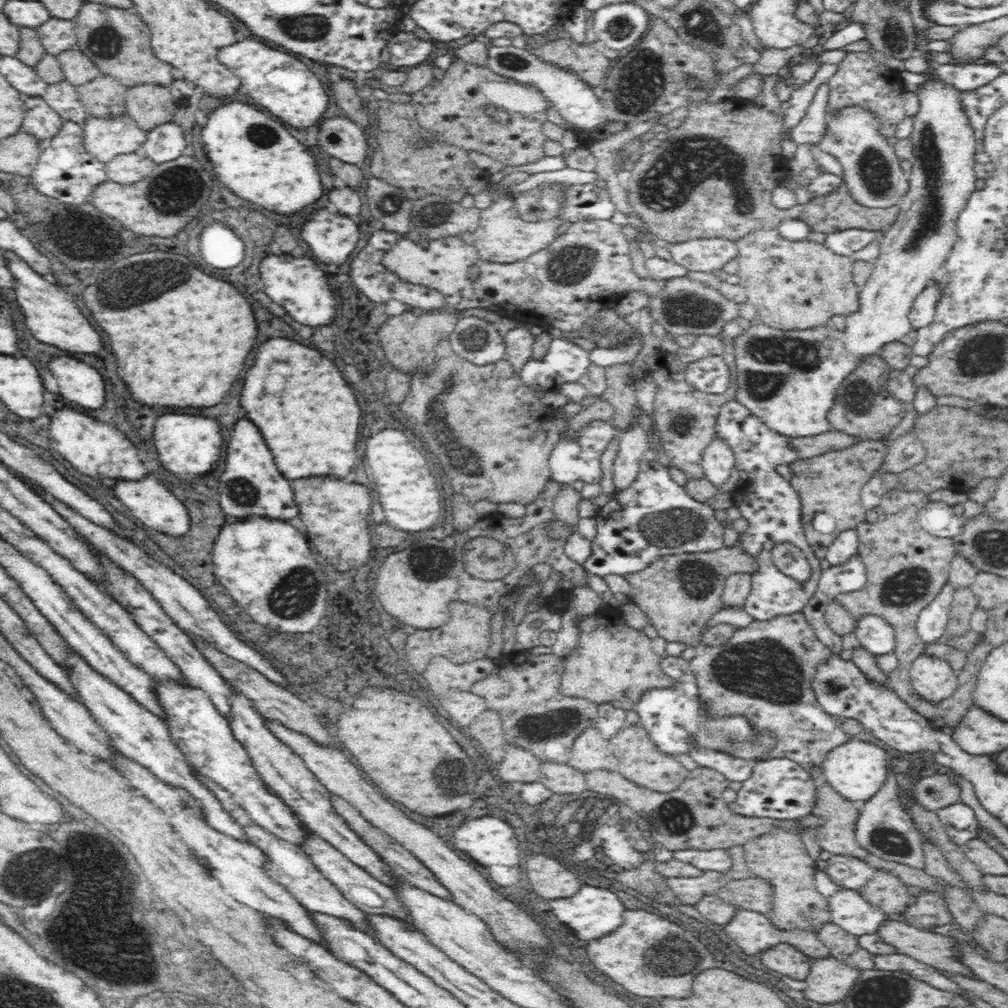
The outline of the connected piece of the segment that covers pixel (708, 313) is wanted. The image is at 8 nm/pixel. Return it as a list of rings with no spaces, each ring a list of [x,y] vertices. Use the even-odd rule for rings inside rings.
[[[686,276],[662,280],[661,294],[649,296],[649,308],[656,325],[672,336],[679,334],[710,335],[719,337],[722,328],[739,318],[740,306],[736,301],[727,299],[722,293],[700,281],[690,280]]]

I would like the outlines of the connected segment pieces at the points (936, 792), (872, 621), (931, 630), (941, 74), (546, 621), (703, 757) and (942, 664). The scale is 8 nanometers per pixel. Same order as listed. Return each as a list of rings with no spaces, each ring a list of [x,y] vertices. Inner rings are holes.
[[[950,774],[921,777],[911,786],[913,800],[930,811],[937,811],[960,803],[959,794],[959,786]]]
[[[868,615],[857,621],[853,633],[859,638],[864,651],[878,659],[893,653],[896,635],[894,628],[886,620],[880,616]]]
[[[946,582],[936,598],[919,613],[915,628],[926,645],[939,642],[944,637],[954,592]]]
[[[996,63],[986,64],[938,64],[934,66],[935,80],[949,84],[960,92],[970,92],[992,82],[1003,73]]]
[[[544,606],[538,612],[530,612],[516,628],[516,642],[520,642],[524,652],[540,645],[540,634],[561,630],[561,613],[554,613]]]
[[[692,746],[689,754],[700,766],[722,773],[730,782],[743,782],[753,771],[753,762],[724,752]]]
[[[918,656],[907,670],[911,686],[918,695],[930,702],[938,702],[952,695],[961,681],[958,670],[936,656]]]

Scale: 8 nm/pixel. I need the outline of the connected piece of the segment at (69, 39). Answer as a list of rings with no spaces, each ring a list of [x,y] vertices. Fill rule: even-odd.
[[[50,17],[50,20],[43,22],[38,28],[38,36],[46,52],[50,55],[57,55],[77,45],[77,34],[75,22]]]

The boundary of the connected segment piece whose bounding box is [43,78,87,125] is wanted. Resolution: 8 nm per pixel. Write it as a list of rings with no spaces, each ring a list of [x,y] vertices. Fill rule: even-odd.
[[[65,78],[60,82],[47,85],[43,100],[49,104],[64,121],[69,120],[83,125],[87,119],[81,98],[78,97],[77,87]]]

